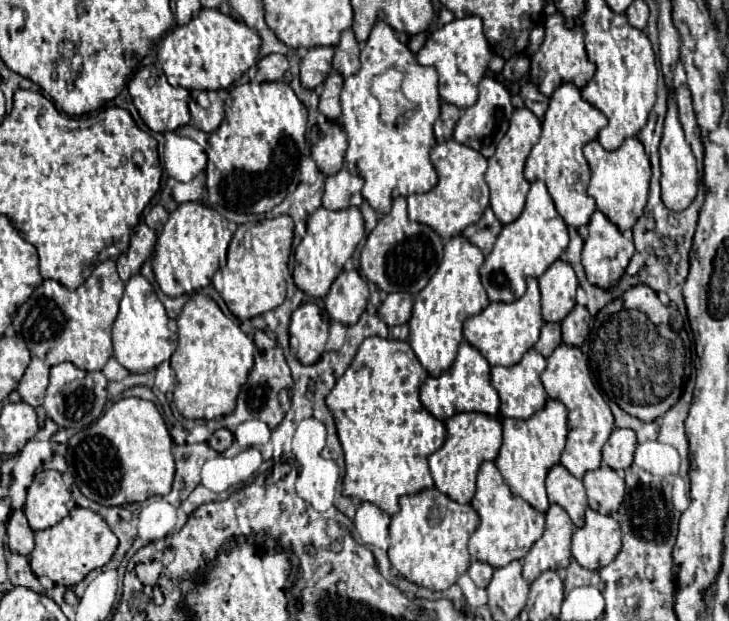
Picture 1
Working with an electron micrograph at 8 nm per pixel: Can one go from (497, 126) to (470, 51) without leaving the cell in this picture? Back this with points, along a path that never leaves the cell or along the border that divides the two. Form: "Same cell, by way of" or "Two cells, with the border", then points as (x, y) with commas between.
Two cells, with the border (462, 109), (469, 108), (470, 105), (474, 104), (474, 101), (478, 100), (479, 82), (482, 80), (482, 77), (485, 77), (487, 74)

